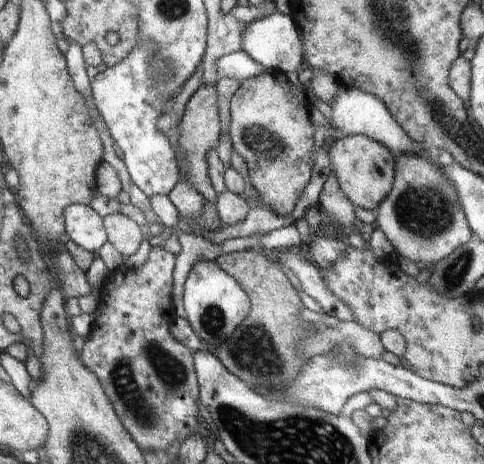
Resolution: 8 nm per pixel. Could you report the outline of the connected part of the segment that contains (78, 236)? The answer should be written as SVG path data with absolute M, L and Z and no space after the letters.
M72 203L65 210L65 222L70 240L90 253L96 252L107 242L107 230L103 217L92 206Z

